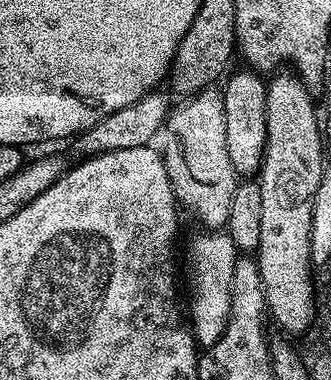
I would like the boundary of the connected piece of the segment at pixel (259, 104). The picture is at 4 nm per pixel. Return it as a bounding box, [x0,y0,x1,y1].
[223,70,267,178]

